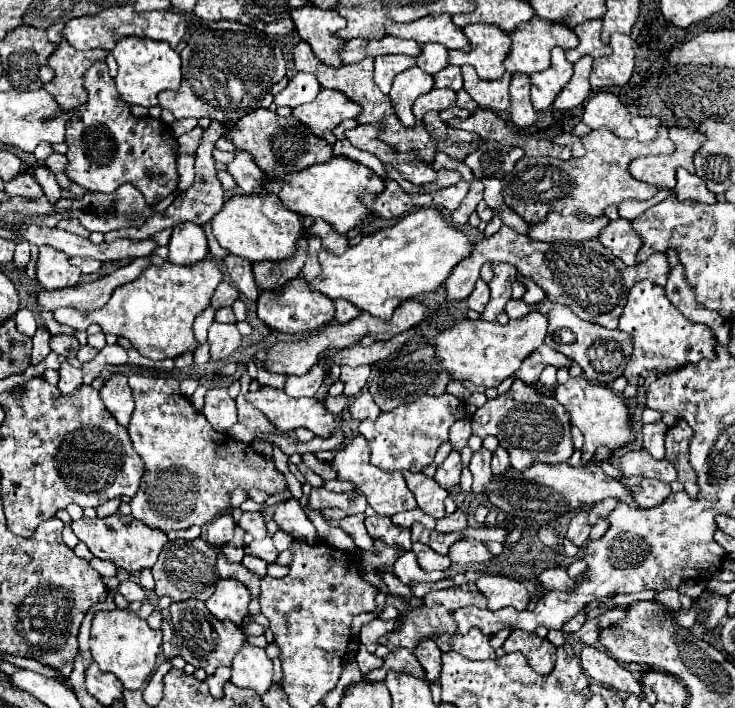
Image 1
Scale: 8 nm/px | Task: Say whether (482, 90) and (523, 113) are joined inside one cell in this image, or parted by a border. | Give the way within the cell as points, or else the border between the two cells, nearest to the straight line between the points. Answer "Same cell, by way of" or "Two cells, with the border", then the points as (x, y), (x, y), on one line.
Two cells, with the border (506, 114), (510, 107), (509, 87), (512, 76)

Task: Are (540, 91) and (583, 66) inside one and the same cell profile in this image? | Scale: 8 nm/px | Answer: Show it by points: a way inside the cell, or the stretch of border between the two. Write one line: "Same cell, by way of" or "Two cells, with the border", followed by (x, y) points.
Two cells, with the border (554, 106), (557, 95), (561, 92), (561, 89), (563, 89), (563, 87), (565, 87), (565, 85), (569, 83), (571, 77), (573, 76), (574, 64)

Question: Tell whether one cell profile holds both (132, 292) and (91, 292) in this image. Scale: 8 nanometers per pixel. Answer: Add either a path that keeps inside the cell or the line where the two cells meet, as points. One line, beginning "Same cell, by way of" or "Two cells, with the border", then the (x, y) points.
Two cells, with the border (90, 312), (104, 307), (109, 302), (115, 289), (121, 288), (121, 285), (131, 283), (131, 281), (134, 281), (141, 275)

